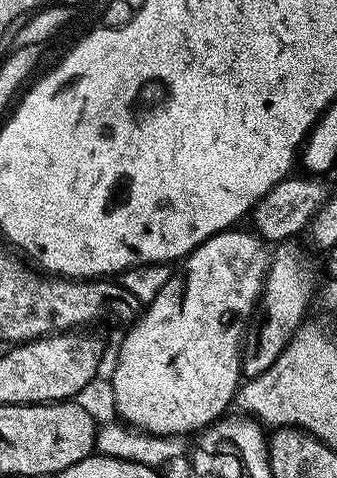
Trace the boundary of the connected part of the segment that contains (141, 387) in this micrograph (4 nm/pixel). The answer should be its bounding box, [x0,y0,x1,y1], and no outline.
[112,230,270,438]

